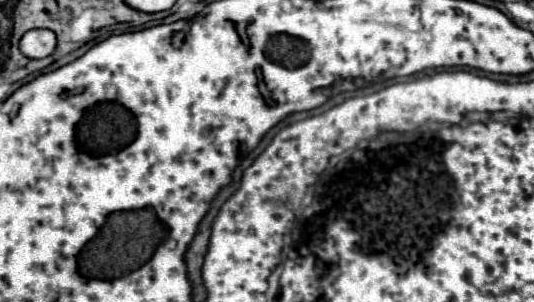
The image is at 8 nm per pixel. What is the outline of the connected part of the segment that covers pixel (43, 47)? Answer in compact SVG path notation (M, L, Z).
M32 29L20 41L20 51L30 59L42 59L54 53L58 45L56 33L50 29Z

